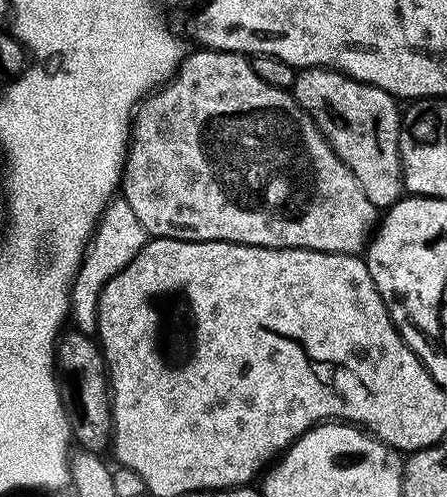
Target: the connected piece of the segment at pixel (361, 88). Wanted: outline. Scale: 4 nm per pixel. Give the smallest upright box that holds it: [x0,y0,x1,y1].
[293,67,405,211]

